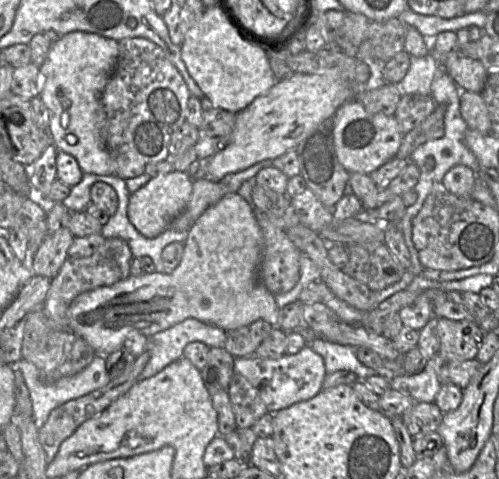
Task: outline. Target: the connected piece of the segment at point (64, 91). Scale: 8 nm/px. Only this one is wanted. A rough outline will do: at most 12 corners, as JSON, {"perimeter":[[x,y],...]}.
{"perimeter":[[73,31],[39,67],[58,150],[115,175],[104,90],[118,41]]}

